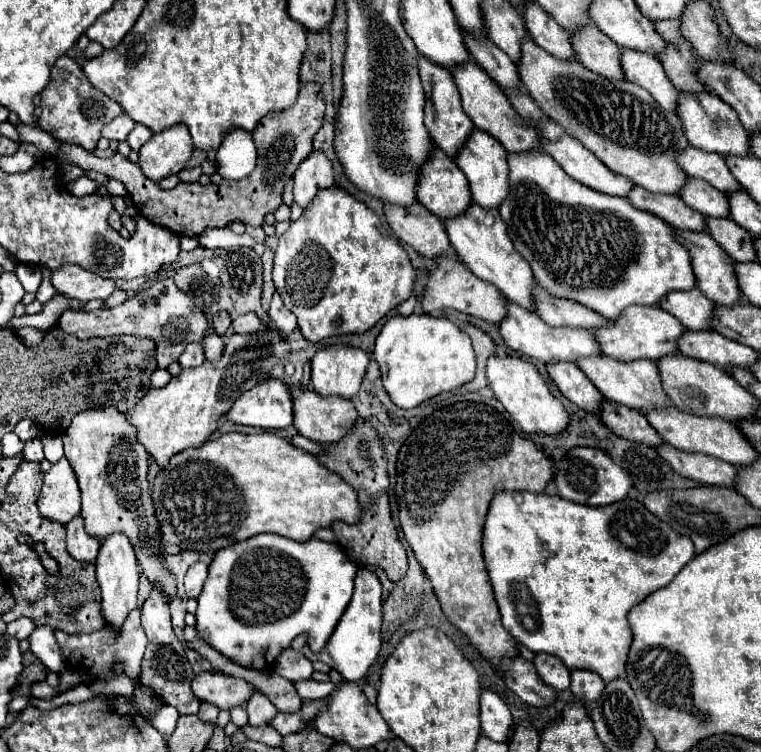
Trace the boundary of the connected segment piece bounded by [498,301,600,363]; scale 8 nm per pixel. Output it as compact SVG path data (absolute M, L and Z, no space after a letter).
M506 301L506 317L498 323L500 335L504 339L504 343L514 349L520 351L528 357L540 359L542 363L548 363L550 359L558 359L558 361L576 361L580 357L586 355L598 355L598 343L594 341L592 331L586 329L574 329L574 327L550 327L548 323L544 323L538 313L528 311L526 307L514 303L514 301Z

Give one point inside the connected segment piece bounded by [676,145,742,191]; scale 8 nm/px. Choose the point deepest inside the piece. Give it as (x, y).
(697, 163)

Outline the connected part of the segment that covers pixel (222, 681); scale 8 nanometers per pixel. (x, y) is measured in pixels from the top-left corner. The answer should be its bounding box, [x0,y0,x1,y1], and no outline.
[192,671,256,709]

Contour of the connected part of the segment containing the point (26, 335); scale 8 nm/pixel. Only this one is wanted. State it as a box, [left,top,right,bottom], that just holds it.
[16,327,44,345]

